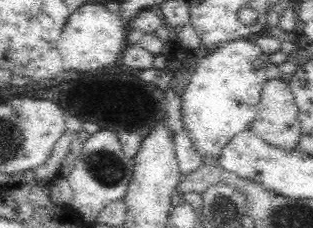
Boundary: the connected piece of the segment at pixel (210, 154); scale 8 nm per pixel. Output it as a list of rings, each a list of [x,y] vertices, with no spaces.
[[[248,38],[219,43],[217,48],[199,60],[193,60],[186,85],[182,90],[184,127],[199,153],[214,162],[221,148],[242,130],[249,129],[261,102],[263,86],[268,81],[265,72],[267,54]]]

